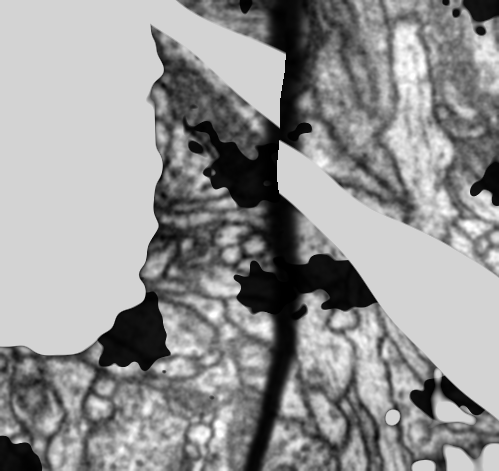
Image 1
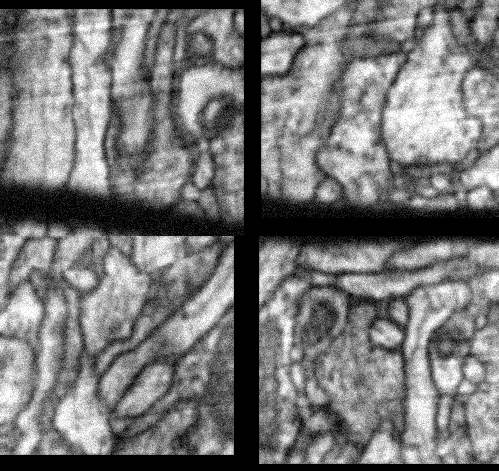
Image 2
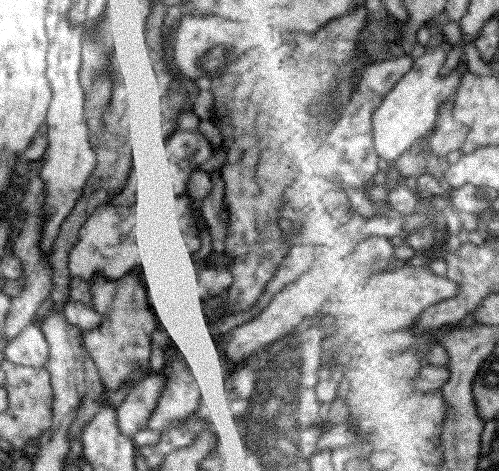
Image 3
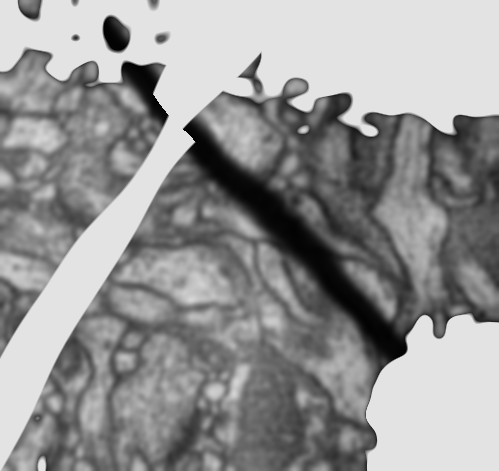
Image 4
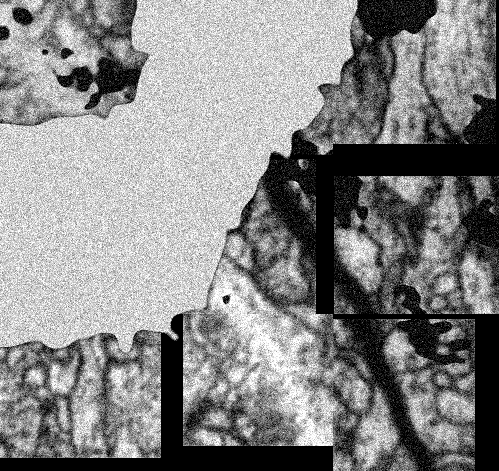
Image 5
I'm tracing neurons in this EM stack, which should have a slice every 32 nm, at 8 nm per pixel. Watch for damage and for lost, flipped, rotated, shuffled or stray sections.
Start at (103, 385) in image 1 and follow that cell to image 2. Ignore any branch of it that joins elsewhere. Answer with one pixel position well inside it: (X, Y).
(398, 311)

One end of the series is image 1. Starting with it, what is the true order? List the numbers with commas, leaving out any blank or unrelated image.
1, 4, 3, 5, 2

